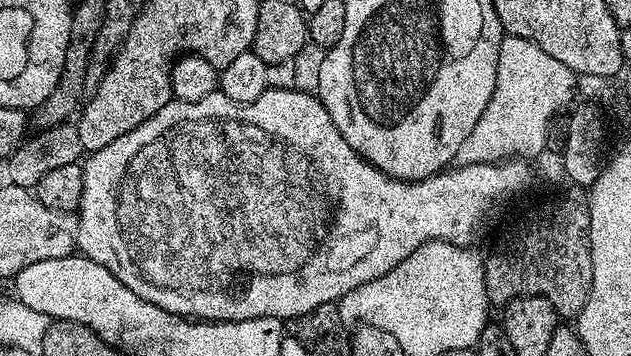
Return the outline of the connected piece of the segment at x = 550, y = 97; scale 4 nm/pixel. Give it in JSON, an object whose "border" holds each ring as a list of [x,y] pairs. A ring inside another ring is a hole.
{"border":[[[509,34],[498,48],[498,76],[494,84],[494,96],[486,104],[486,112],[478,124],[474,124],[470,136],[462,140],[456,162],[462,166],[486,164],[505,160],[532,160],[535,154],[543,155],[547,128],[560,110],[572,98],[572,89],[578,82],[562,60],[554,60],[550,52],[542,52],[538,44]]]}

